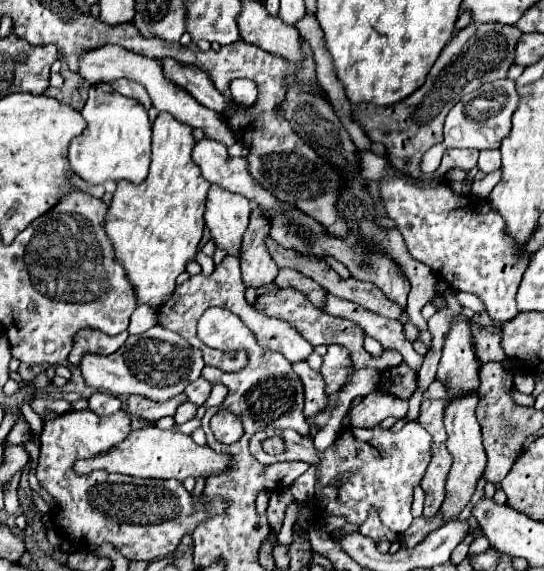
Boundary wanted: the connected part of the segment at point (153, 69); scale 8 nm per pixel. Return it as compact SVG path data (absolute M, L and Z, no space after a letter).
M104 46L104 48L96 48L92 52L86 52L80 60L80 76L84 80L88 80L90 84L100 84L100 82L112 82L118 78L128 78L128 80L136 80L138 84L142 84L148 92L148 96L152 98L152 106L158 112L168 112L172 114L176 120L192 126L192 128L200 128L208 138L224 144L224 146L232 146L236 142L236 136L232 136L232 130L228 128L228 122L224 120L224 116L204 108L202 104L198 104L184 88L176 86L172 80L166 78L164 70L162 70L162 62L134 54L122 46Z

